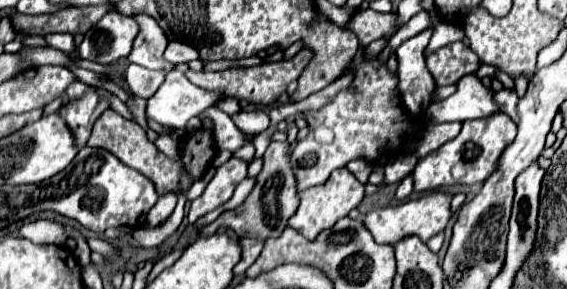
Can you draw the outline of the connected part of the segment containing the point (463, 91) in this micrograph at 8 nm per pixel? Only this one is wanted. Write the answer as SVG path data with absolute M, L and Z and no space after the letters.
M466 75L458 81L458 91L444 99L436 101L428 107L430 123L446 123L446 121L466 121L466 119L484 119L488 115L498 113L500 105L494 101L492 91L482 85L476 75Z

